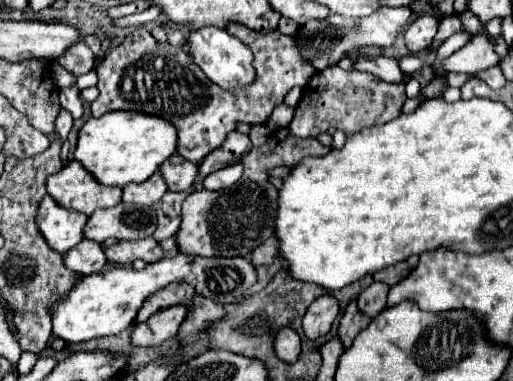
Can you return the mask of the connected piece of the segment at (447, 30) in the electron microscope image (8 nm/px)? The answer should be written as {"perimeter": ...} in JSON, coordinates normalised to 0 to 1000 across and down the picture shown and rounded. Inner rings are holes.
{"perimeter":[[[881,42],[881,47],[865,47],[865,52],[858,58],[854,89],[850,89],[850,105],[846,105],[842,121],[858,121],[873,94],[881,94],[881,89],[893,84],[893,79],[901,79],[901,63],[897,63],[897,52],[893,52],[889,42]]]}

